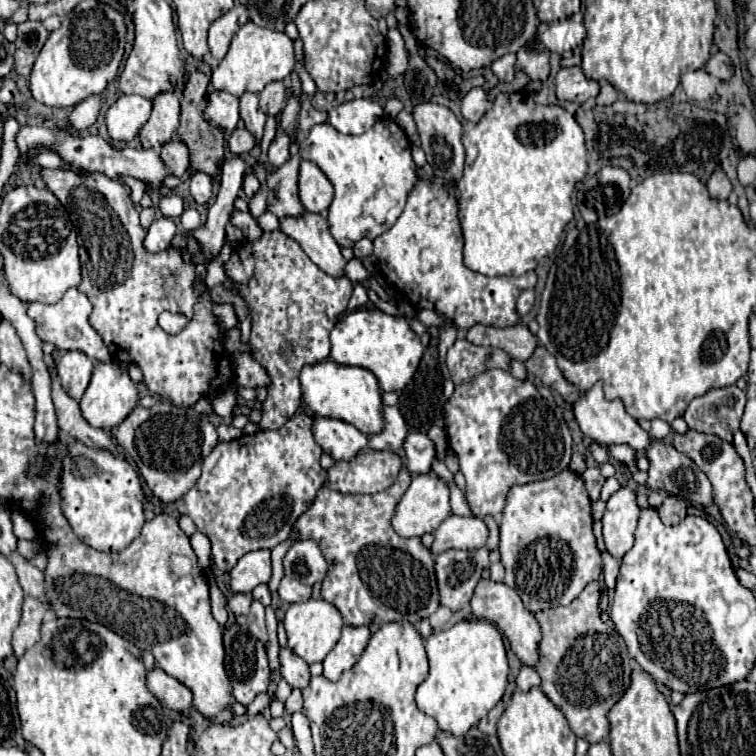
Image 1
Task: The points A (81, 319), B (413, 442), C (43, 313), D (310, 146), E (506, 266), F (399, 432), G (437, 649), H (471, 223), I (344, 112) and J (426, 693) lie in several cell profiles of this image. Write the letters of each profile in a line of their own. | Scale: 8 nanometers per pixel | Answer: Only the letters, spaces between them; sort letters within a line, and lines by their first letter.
A C
B
D
E H
F
G J
I

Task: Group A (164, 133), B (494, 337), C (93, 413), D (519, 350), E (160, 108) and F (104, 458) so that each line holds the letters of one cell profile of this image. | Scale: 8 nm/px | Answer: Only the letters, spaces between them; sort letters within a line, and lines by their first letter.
A E
B D
C
F

